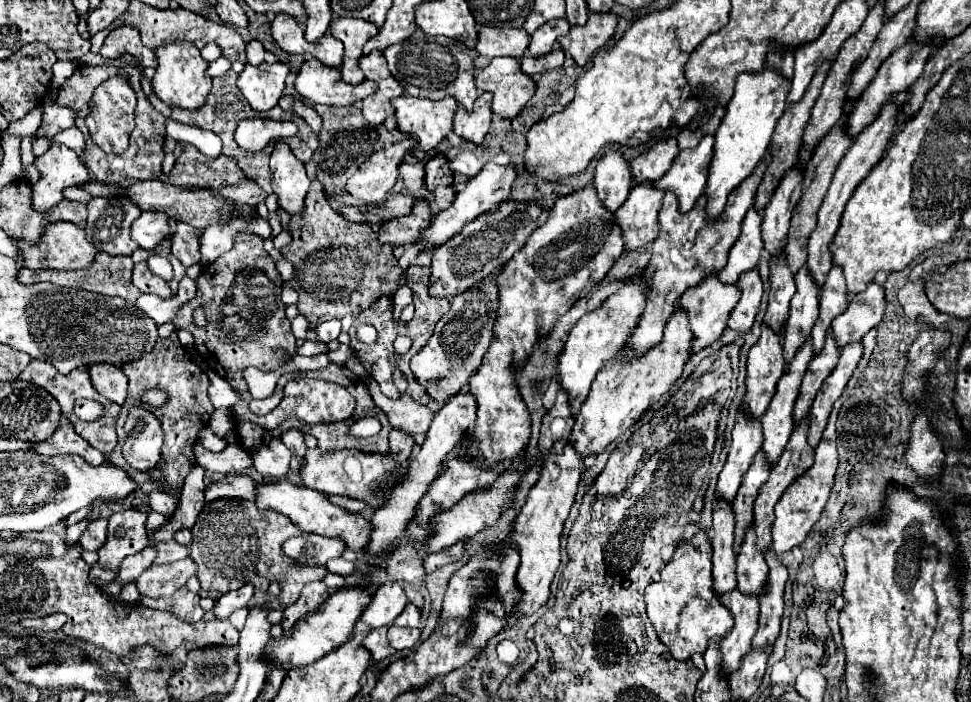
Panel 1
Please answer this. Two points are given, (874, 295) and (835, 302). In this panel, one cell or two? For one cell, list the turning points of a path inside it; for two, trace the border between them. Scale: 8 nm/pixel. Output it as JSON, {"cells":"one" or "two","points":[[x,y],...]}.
{"cells":"two","points":[[829,332],[832,321],[836,317],[838,317],[838,315],[844,313],[844,311],[846,311],[846,309],[848,308],[850,297]]}

